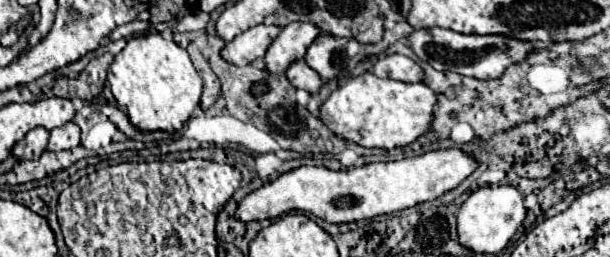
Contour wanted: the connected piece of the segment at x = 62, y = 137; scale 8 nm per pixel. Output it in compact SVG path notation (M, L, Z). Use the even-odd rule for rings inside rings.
M66 122L64 126L50 130L48 150L70 150L80 144L80 126L74 122Z

